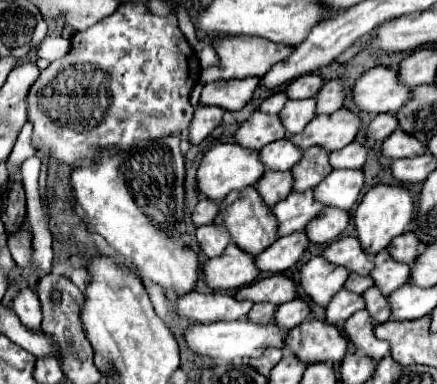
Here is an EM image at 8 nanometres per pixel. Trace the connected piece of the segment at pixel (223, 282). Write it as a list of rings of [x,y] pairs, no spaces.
[[[230,243],[220,257],[208,259],[204,265],[204,281],[216,291],[240,289],[258,277],[260,271],[254,263],[254,255],[242,251],[236,243]]]

